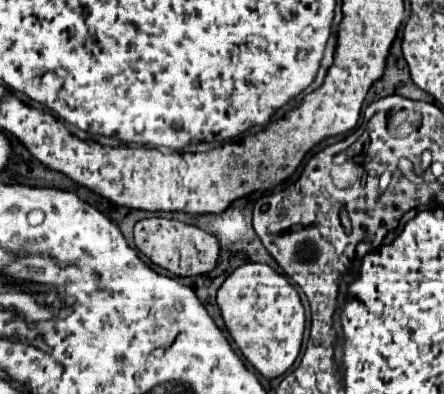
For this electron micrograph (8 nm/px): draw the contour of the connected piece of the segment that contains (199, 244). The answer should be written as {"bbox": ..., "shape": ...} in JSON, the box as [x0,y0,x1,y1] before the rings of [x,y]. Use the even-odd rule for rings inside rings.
{"bbox":[134,217,220,277],"shape":[[[150,217],[142,219],[134,227],[134,241],[136,247],[158,267],[178,275],[178,277],[190,277],[190,275],[204,275],[210,273],[220,255],[220,241],[212,233],[206,233],[204,229],[196,225],[186,225],[174,219],[164,217]]]}

